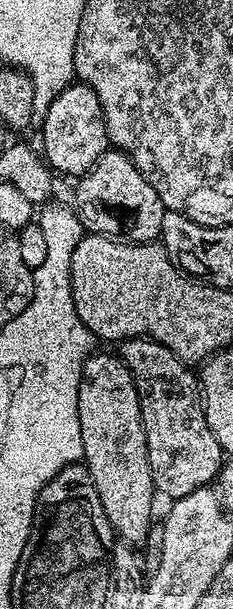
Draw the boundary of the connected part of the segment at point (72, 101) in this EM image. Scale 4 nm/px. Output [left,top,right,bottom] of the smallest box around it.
[42,81,110,176]

